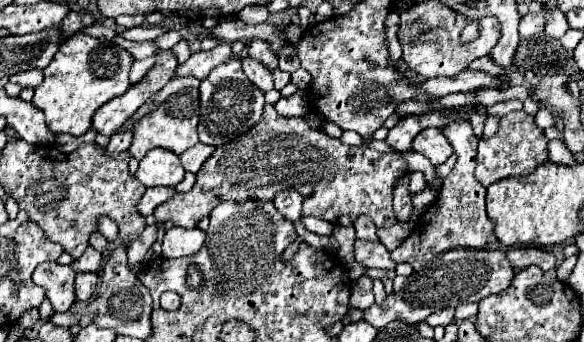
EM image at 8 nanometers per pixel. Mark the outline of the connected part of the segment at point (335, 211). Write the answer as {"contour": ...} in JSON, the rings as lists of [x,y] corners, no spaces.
{"contour":[[[265,105],[261,121],[253,125],[245,135],[237,137],[233,143],[225,143],[225,147],[217,147],[213,155],[201,165],[193,189],[189,193],[173,195],[169,201],[161,203],[155,211],[155,219],[163,223],[173,221],[173,225],[191,229],[197,225],[199,219],[207,217],[211,209],[225,199],[245,201],[245,199],[261,197],[263,201],[271,201],[277,191],[293,187],[303,197],[303,216],[319,217],[335,225],[351,225],[359,215],[369,215],[377,227],[391,227],[395,225],[393,187],[395,181],[405,173],[411,173],[411,169],[401,157],[401,153],[395,151],[379,153],[371,147],[349,147],[339,139],[327,137],[319,129],[311,129],[303,117],[289,119],[277,115],[273,105]]]}

